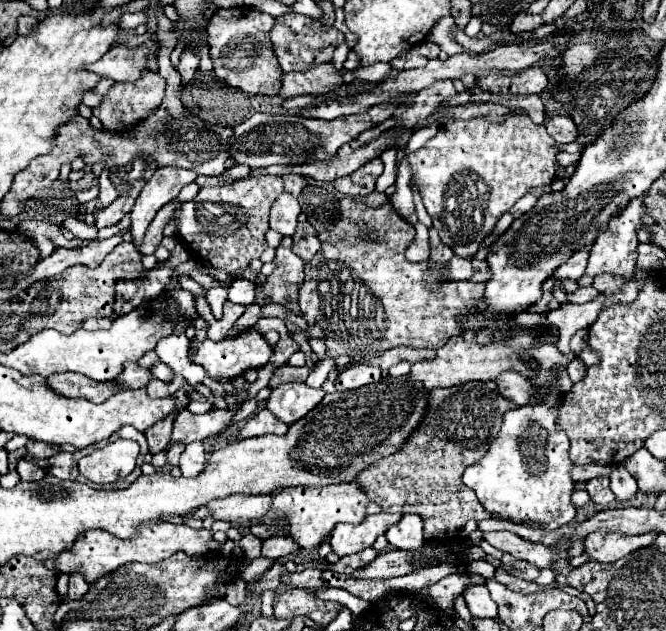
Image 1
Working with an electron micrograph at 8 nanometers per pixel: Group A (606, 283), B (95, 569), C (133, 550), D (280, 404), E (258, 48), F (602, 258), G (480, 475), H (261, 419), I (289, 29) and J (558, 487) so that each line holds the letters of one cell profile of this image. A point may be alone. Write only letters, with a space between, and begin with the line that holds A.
A
B C
D
E
F
G J
H
I

